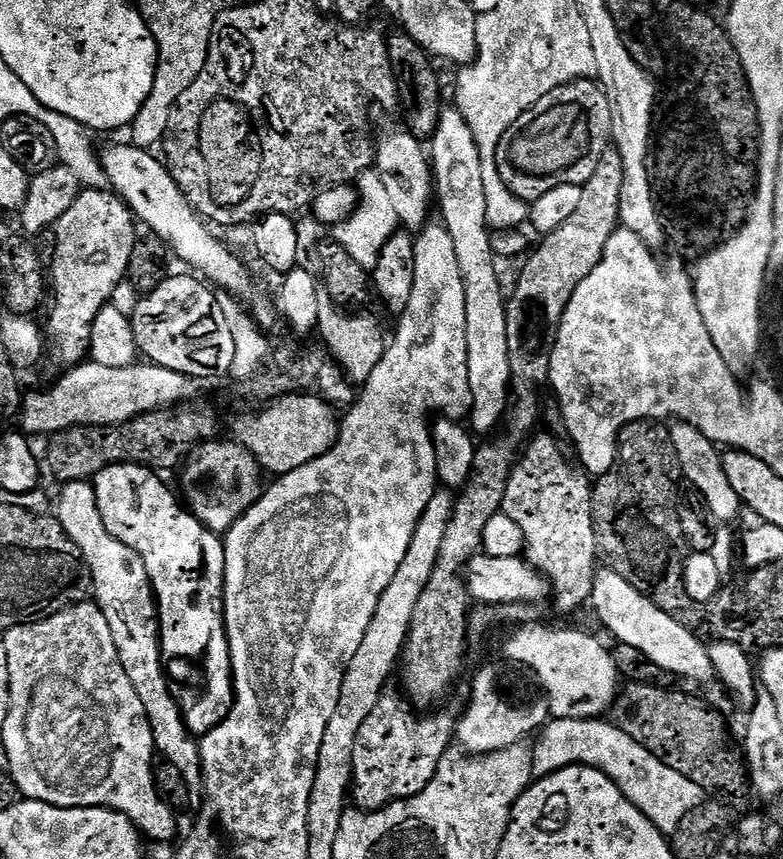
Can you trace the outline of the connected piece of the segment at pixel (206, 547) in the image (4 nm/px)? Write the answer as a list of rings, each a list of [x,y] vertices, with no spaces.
[[[111,464],[106,470],[102,470],[94,478],[96,497],[98,498],[98,510],[102,514],[102,522],[106,522],[106,530],[118,538],[130,550],[134,550],[142,558],[142,562],[148,571],[148,577],[152,579],[152,590],[156,594],[156,607],[160,621],[160,658],[164,661],[164,674],[168,677],[168,688],[172,691],[172,697],[184,715],[184,721],[188,731],[193,737],[202,738],[211,728],[217,728],[228,717],[228,710],[232,707],[232,663],[228,654],[228,636],[224,633],[224,541],[215,532],[211,532],[203,522],[193,516],[187,507],[184,508],[176,501],[176,496],[159,480],[153,469],[143,464]]]

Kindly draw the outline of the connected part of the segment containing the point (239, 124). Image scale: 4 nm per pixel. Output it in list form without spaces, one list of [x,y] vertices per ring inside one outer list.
[[[219,99],[202,115],[200,152],[209,171],[212,198],[227,210],[239,209],[248,201],[264,169],[260,134],[247,107],[235,99]]]

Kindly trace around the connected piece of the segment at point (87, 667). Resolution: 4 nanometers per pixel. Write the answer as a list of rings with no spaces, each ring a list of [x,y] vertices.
[[[95,602],[75,604],[53,616],[43,617],[35,622],[19,624],[3,633],[6,642],[6,658],[10,670],[10,714],[6,718],[6,726],[2,729],[2,742],[6,746],[6,754],[10,754],[8,772],[16,783],[19,795],[30,800],[41,800],[59,808],[109,808],[120,812],[145,837],[152,842],[172,842],[176,836],[176,820],[173,809],[160,797],[156,783],[152,777],[152,766],[156,743],[152,727],[146,714],[146,706],[142,706],[142,698],[138,698],[138,690],[134,690],[134,682],[126,678],[126,670],[118,658],[118,650],[114,646],[114,638],[110,634],[110,626],[100,613]]]

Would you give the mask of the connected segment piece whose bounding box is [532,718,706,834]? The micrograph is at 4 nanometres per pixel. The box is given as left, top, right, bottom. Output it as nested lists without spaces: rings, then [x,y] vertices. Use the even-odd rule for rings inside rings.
[[[604,718],[594,720],[557,720],[549,719],[543,728],[539,729],[535,737],[536,744],[532,748],[532,774],[539,778],[548,776],[563,768],[569,768],[575,764],[581,764],[587,768],[598,770],[609,776],[626,794],[659,832],[671,834],[678,830],[678,822],[694,810],[694,806],[703,804],[706,797],[704,791],[694,782],[690,782],[678,770],[670,770],[650,750],[638,746],[630,734],[618,730]],[[537,739],[537,740],[536,740]]]

